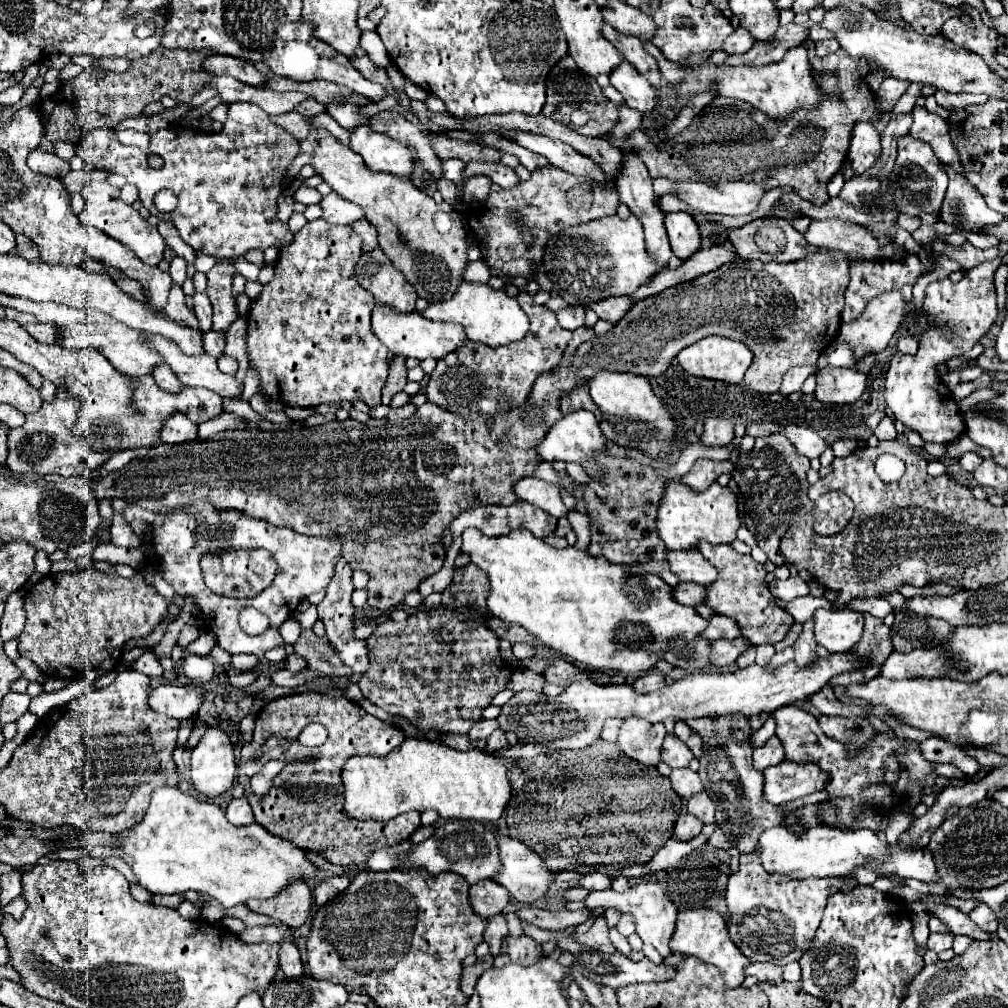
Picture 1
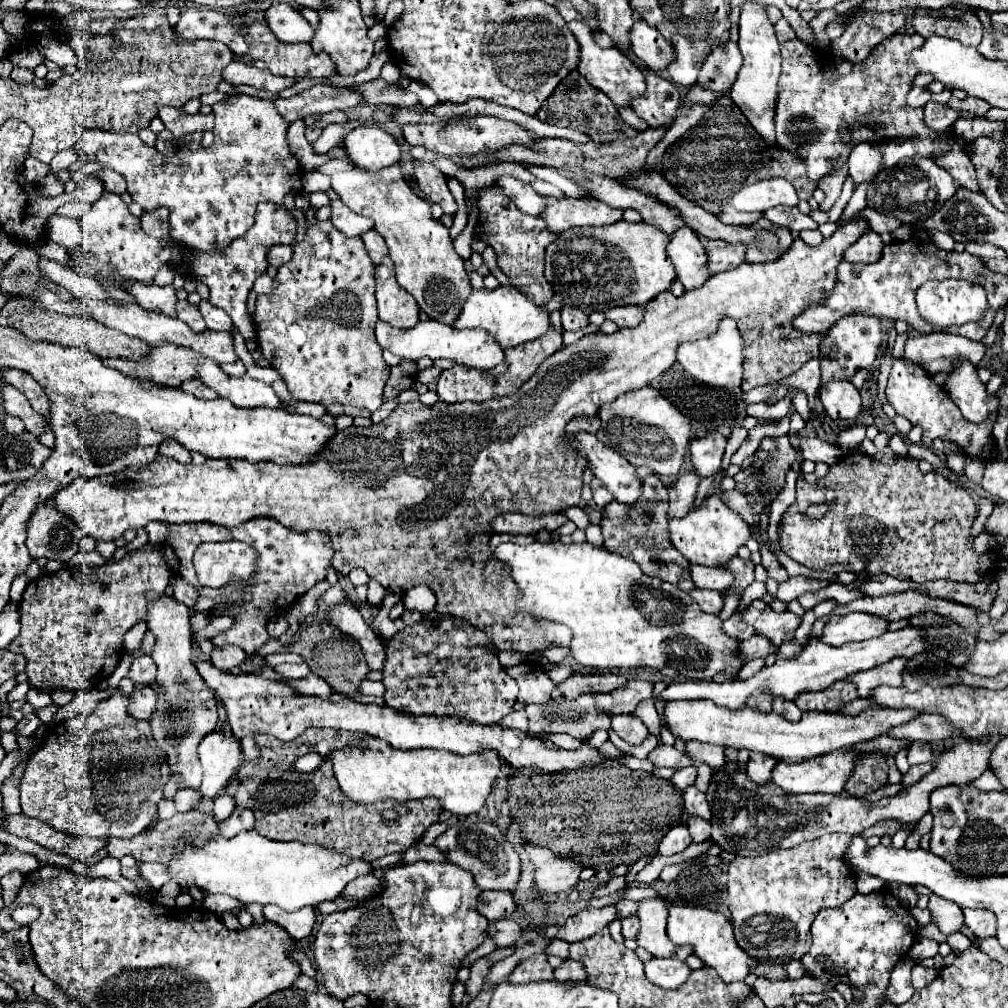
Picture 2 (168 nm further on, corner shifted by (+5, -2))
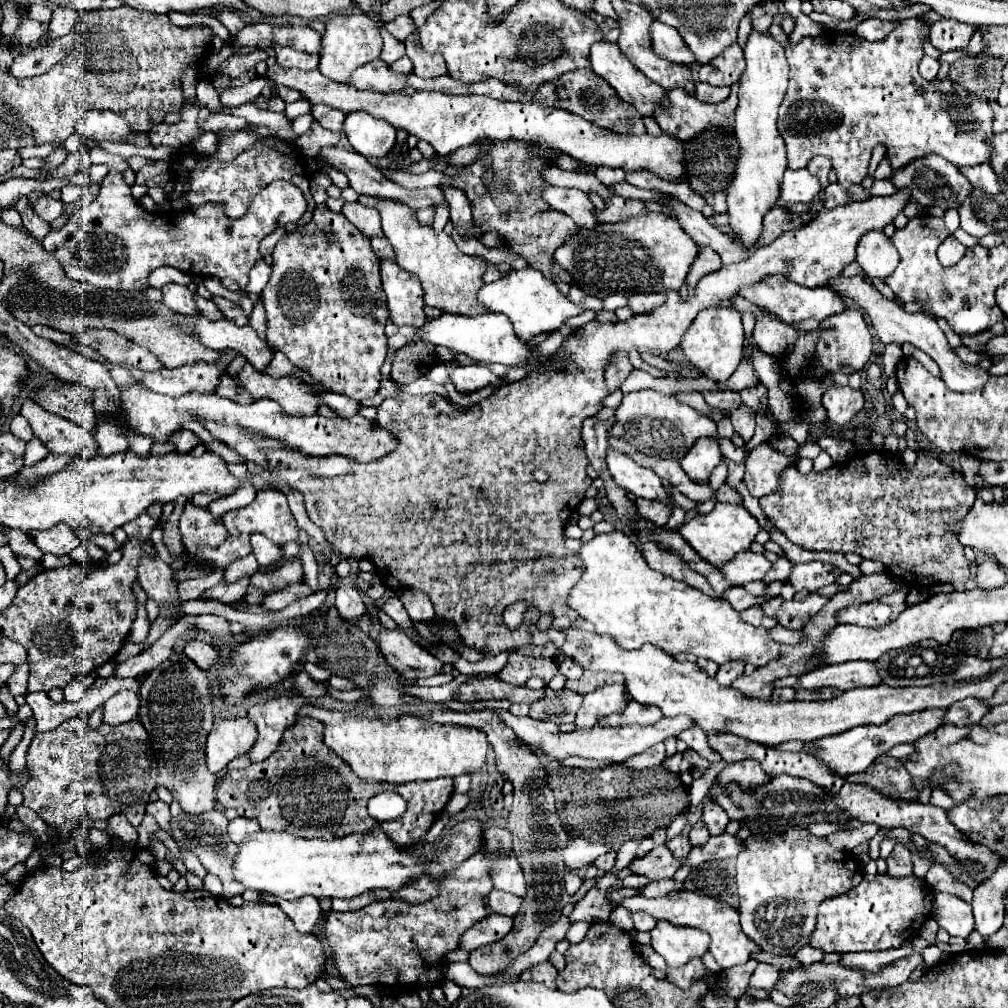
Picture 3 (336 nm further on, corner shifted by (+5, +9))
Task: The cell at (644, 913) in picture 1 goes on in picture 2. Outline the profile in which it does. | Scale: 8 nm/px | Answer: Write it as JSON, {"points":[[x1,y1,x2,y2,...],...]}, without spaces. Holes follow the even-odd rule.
{"points":[[645,898,637,906,637,918,641,930,637,932,637,942,649,950,655,958,671,958,677,946,667,938,667,902,663,898]]}

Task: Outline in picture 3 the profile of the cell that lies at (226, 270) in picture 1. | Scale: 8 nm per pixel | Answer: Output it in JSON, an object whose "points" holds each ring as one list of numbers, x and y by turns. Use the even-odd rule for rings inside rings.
{"points":[[111,169,101,183,97,199,75,211,61,229,51,231,43,239,43,247,57,257,71,279,97,287,143,291,149,289,149,273,169,265,189,275,229,277,245,289,251,267,261,259,261,239,277,227,299,221,307,209,307,201,299,187,289,181,273,181,253,199,249,211,241,219,225,217,221,205,199,205,185,209,185,213,173,213,171,209,149,213,135,203,131,187,123,185,123,181,123,173]]}

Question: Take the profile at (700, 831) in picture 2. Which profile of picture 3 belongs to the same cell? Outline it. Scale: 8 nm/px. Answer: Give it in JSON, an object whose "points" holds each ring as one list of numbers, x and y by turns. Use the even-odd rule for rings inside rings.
{"points":[[699,821,693,825,691,833,689,833,689,841,691,841,691,847,693,845,705,845,705,841,709,839,709,831,705,829,705,823]]}

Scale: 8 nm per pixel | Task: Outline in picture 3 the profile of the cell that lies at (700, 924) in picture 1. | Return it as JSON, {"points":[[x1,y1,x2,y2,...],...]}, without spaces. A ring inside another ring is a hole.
{"points":[[675,891,669,893,667,897,659,897,659,899,647,899,647,897,629,897,621,903,621,907,629,909,629,911,645,911,649,915,653,915,655,919,663,919,669,921,673,925,685,925,685,927,697,927,703,929,711,935,711,945,709,945,709,953,715,957,715,961,727,969,733,965,741,965,745,961,751,959,751,953,759,951,761,947,757,943,753,943,739,925,739,911,735,907,729,907,723,901,715,901,711,897,705,895,697,895,691,891]]}

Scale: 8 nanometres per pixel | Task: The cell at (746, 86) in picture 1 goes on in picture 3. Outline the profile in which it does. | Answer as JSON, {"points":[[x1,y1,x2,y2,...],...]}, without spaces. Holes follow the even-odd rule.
{"points":[[907,19,883,41,871,43,857,35,835,31,835,35,803,37,797,45,785,47,791,73,789,89,779,109,779,133,787,145,789,169,803,169,815,155,827,155,833,159,839,183,849,189,861,185,867,177,871,151,877,145,885,147,885,159,891,163,893,171,899,171,929,153,945,157,955,167,973,167,991,161,993,151,989,147,989,137,993,137,993,111,989,109,987,99,969,93,949,77,925,81,919,75,917,63,923,57,921,29,919,19]]}

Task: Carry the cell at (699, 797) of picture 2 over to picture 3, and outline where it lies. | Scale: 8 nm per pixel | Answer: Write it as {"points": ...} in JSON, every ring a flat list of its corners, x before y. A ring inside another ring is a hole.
{"points":[[705,803,703,823,707,825,711,835,721,835,721,833,725,833,725,825,729,823,729,817,723,811,723,807,719,807,717,803]]}

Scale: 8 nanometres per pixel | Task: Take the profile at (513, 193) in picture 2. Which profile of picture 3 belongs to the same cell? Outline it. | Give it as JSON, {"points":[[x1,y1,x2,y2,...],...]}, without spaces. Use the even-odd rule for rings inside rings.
{"points":[[547,187,543,193,541,193,541,191,531,191,531,197,541,197,541,195,543,195,543,199,545,199,551,207,555,207,555,209,559,209,561,213,569,215,569,217,575,221,577,227,597,227,599,221,597,221,597,217,593,217,595,205,591,203,591,199,589,199,587,193,583,193,583,191,579,191,579,189,563,189,563,187]]}

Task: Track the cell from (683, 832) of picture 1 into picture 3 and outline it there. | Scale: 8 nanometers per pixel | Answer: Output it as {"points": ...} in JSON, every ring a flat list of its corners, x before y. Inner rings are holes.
{"points":[[677,835,671,843,667,843,669,851,673,853,673,857,681,857,681,861,689,855,689,849,691,849,691,843,685,835]]}

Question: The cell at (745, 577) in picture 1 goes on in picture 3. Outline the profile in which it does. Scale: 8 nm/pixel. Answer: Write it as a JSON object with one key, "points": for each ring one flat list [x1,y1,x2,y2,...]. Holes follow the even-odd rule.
{"points":[[811,593,807,595,803,601,785,601,781,597,769,599,767,603,763,603,763,611,765,615,777,619,777,623,781,623,787,629,803,629,807,625,807,621,829,601,829,597,823,597,819,593]]}

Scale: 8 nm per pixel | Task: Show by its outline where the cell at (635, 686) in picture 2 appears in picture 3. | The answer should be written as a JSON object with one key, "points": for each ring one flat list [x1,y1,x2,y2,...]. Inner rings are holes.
{"points":[[605,685,593,693,587,693,583,697,583,703,577,711,575,725,577,729,593,729,599,721,599,717,607,717,611,713,621,713,625,709,625,685]]}

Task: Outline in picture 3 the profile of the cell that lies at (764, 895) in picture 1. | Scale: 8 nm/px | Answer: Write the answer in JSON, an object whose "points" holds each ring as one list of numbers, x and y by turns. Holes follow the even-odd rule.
{"points":[[789,829,785,835,769,841,747,841,745,849,737,857,737,891,739,891,739,913,743,933,761,945,763,951,773,955,795,955,797,949,809,943,809,937,817,925,817,909,821,901,837,897,857,887,863,881,859,865,849,853,837,851,827,843,809,835,805,829]]}

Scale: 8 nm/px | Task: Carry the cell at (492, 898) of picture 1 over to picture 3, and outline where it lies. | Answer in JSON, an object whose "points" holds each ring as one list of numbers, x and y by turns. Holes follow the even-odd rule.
{"points":[[493,889,489,895,489,907,493,913,515,917,519,913,519,907,521,907,521,897]]}

